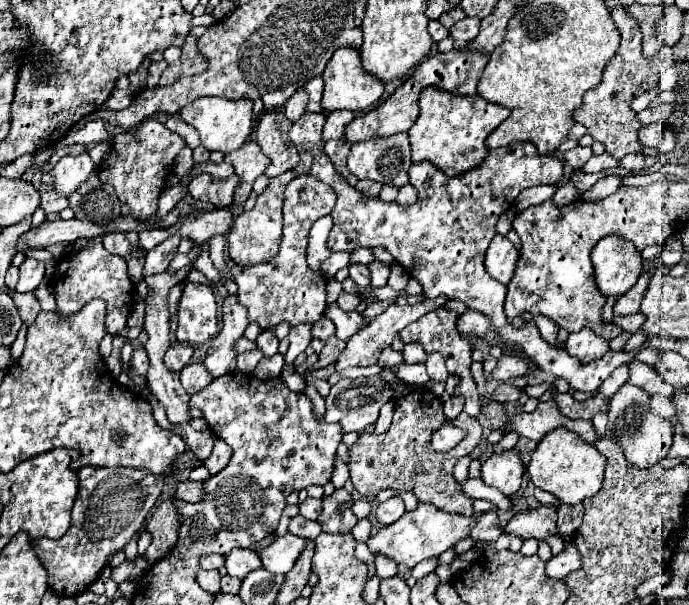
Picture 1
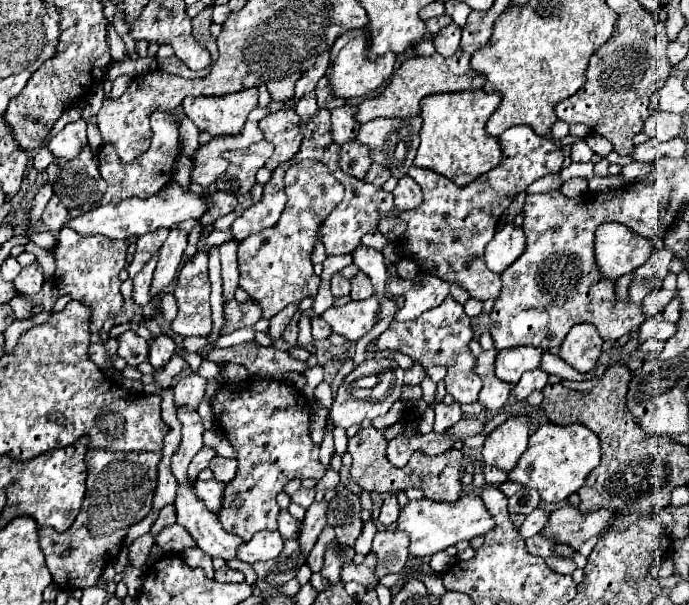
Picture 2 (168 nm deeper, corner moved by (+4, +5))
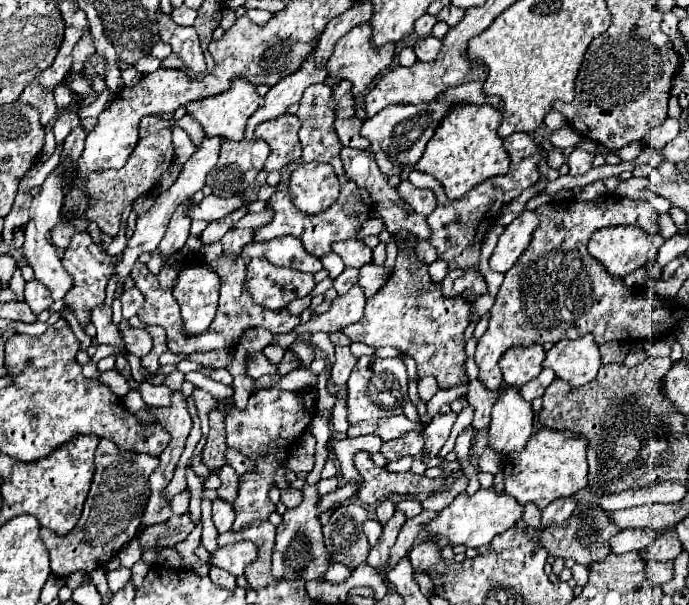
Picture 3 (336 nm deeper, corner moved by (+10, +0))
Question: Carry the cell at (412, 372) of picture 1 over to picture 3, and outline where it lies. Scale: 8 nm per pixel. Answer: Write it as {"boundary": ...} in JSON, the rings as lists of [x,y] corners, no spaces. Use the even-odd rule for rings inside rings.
{"boundary":[[[342,504],[332,512],[328,524],[322,528],[332,558],[352,570],[368,558],[370,544],[362,530],[366,518],[366,510],[360,504]]]}

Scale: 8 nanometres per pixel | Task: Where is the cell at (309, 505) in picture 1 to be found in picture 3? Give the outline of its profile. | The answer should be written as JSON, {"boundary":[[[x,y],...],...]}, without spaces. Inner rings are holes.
{"boundary":[[[296,488],[284,490],[282,498],[280,498],[280,502],[286,504],[286,508],[294,508],[296,504],[300,504],[300,500],[302,500],[302,490],[296,490]]]}

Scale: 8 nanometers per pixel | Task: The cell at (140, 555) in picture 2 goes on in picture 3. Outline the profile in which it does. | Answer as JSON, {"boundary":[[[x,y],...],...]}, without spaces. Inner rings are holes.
{"boundary":[[[174,514],[166,524],[154,524],[154,526],[148,526],[138,542],[140,542],[140,548],[142,550],[148,550],[148,548],[154,548],[154,546],[176,546],[178,542],[182,542],[190,532],[194,530],[194,524],[192,520],[188,518],[188,514]]]}

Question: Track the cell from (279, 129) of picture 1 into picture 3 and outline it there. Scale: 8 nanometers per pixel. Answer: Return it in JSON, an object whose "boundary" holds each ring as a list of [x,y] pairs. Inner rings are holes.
{"boundary":[[[284,114],[278,116],[276,120],[262,122],[256,128],[256,138],[262,138],[270,146],[270,156],[264,164],[266,172],[280,170],[284,164],[294,162],[300,158],[302,148],[298,140],[298,130],[300,130],[300,120],[294,114]]]}

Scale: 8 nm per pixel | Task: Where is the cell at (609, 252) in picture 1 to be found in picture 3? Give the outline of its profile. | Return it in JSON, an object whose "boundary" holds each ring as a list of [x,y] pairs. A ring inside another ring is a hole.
{"boundary":[[[608,226],[608,228],[600,228],[596,234],[592,234],[590,244],[588,244],[588,252],[598,262],[602,262],[606,272],[610,276],[614,276],[614,278],[624,278],[626,274],[630,274],[636,268],[640,268],[648,260],[650,248],[652,248],[652,242],[650,242],[648,234],[638,226]]]}

